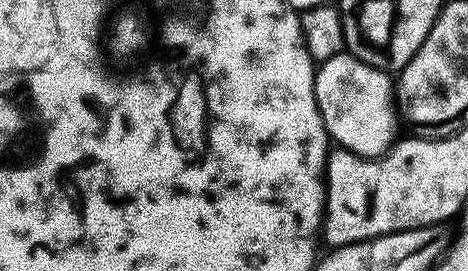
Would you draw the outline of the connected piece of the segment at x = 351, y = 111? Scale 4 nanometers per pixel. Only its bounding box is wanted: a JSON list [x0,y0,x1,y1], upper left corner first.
[315,51,397,159]

